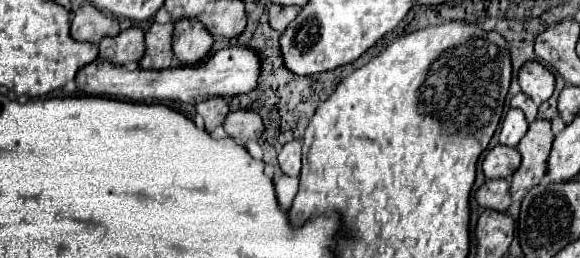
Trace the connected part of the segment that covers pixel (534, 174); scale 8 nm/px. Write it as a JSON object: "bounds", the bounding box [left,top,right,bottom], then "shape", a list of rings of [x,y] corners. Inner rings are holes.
{"bounds":[510,119,554,193],"shape":[[[536,119],[534,123],[530,123],[528,133],[518,143],[518,151],[522,155],[522,165],[510,179],[512,193],[518,189],[528,191],[544,179],[552,141],[554,141],[554,133],[550,129],[548,119]]]}

